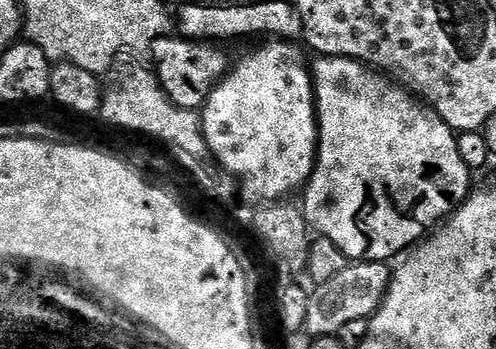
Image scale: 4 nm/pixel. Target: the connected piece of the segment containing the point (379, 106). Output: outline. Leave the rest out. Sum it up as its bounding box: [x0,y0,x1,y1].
[302,56,473,262]

